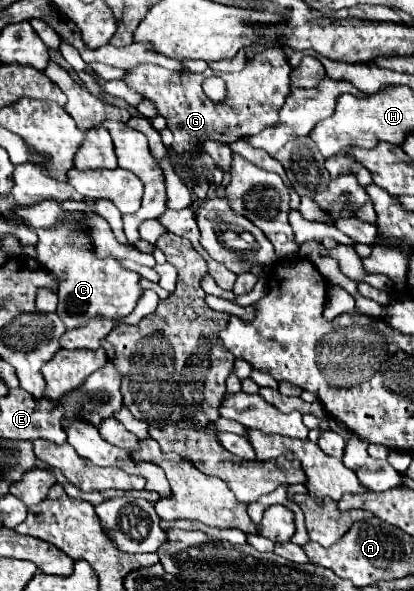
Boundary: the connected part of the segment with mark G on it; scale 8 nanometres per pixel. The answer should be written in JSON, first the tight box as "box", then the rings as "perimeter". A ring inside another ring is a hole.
{"box":[123,46,291,162],"perimeter":[[[275,46],[251,58],[249,66],[245,66],[241,72],[223,76],[227,84],[227,96],[219,104],[211,102],[201,88],[207,74],[193,74],[189,70],[183,70],[169,76],[169,70],[161,66],[139,64],[137,68],[131,68],[123,76],[123,82],[143,98],[155,102],[157,112],[167,120],[167,128],[175,136],[171,152],[179,160],[189,162],[203,154],[203,144],[207,140],[233,144],[243,136],[253,136],[263,128],[277,124],[279,110],[291,92],[289,74],[291,68],[287,62],[287,54],[281,46]]]}

